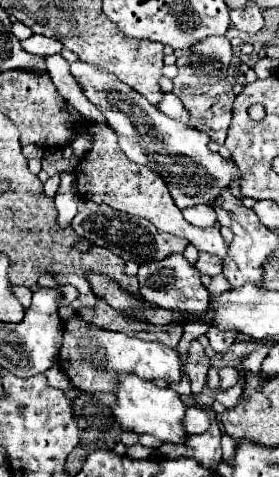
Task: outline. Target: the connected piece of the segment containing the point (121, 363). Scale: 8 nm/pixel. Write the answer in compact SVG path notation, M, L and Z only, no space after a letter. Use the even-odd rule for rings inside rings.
M79 316L65 322L65 336L59 351L59 366L71 378L71 384L85 392L115 392L121 378L137 374L143 380L165 380L167 384L181 382L181 362L175 348L161 342L145 342L129 338L123 332L111 332L95 328L83 322ZM97 334L97 336L95 336ZM93 350L97 350L97 356Z

